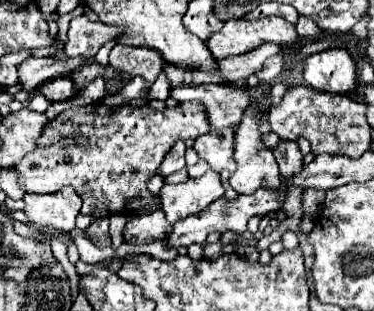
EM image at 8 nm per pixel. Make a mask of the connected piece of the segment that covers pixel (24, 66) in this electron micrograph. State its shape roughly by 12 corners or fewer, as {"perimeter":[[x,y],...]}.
{"perimeter":[[35,59],[19,65],[19,85],[35,91],[41,83],[69,75],[91,61]]}

